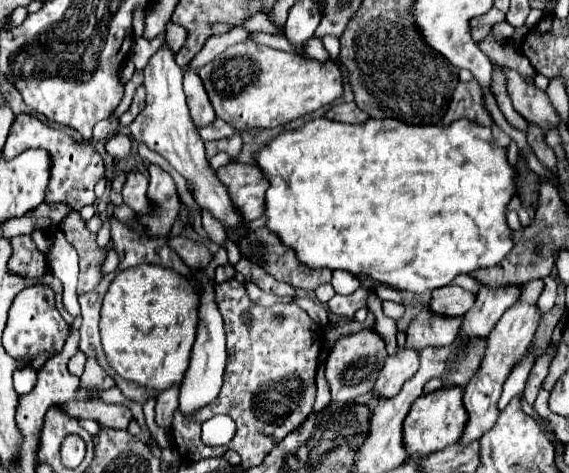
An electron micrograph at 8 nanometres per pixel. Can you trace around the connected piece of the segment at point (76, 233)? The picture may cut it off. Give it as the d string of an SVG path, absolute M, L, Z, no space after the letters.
M70 212L60 224L66 240L76 248L80 256L80 278L78 278L78 294L92 292L92 288L102 278L100 266L106 258L106 250L100 250L96 244L96 236L88 232L86 222L78 212Z

